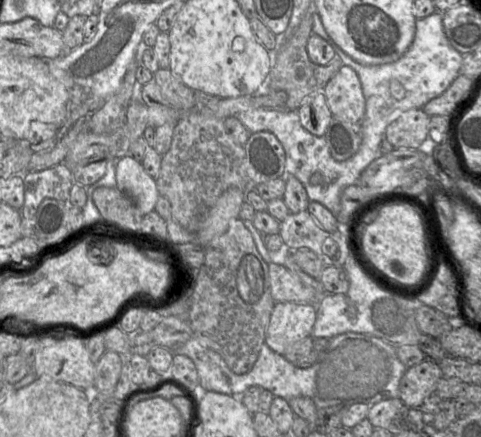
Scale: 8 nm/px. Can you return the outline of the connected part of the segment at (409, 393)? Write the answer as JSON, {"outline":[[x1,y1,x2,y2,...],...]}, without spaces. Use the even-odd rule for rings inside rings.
{"outline":[[425,359,405,367,400,379,398,398,409,408,419,408,433,393,443,377,438,363]]}

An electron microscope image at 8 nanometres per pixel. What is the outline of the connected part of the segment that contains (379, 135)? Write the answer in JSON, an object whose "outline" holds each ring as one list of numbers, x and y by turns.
{"outline":[[443,12,417,19,414,40,407,52,397,61,369,65,346,54,331,39,329,44,345,66,351,67,359,76,365,98,365,114,361,119,362,141,358,151,345,161,336,161,330,154,324,136,316,136,306,130,297,111,255,108,237,115,251,132,268,131,281,142,287,161,287,174,295,177,305,188,311,202,317,202,338,215,341,210,341,194,353,185,362,172,382,155,383,136,386,127,402,113,421,109,431,99,441,95,457,78,462,65,462,54,455,50,444,31]]}

